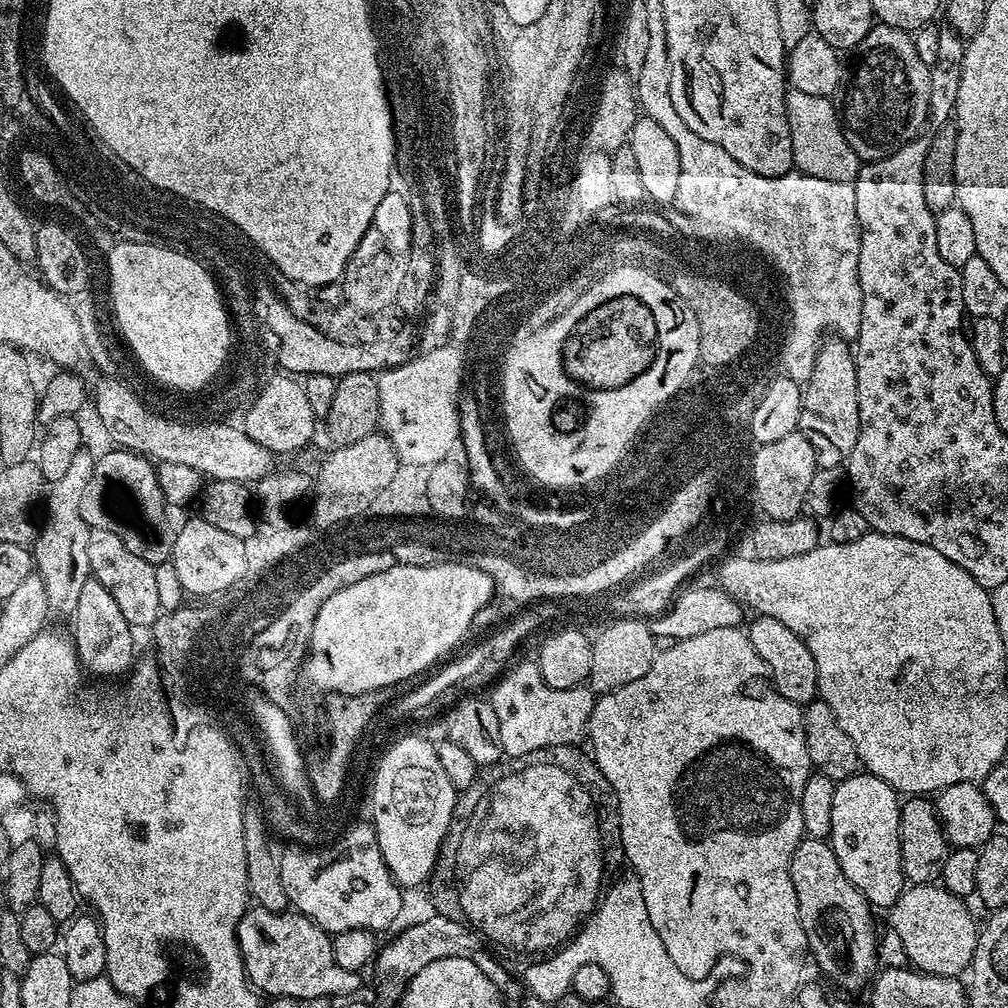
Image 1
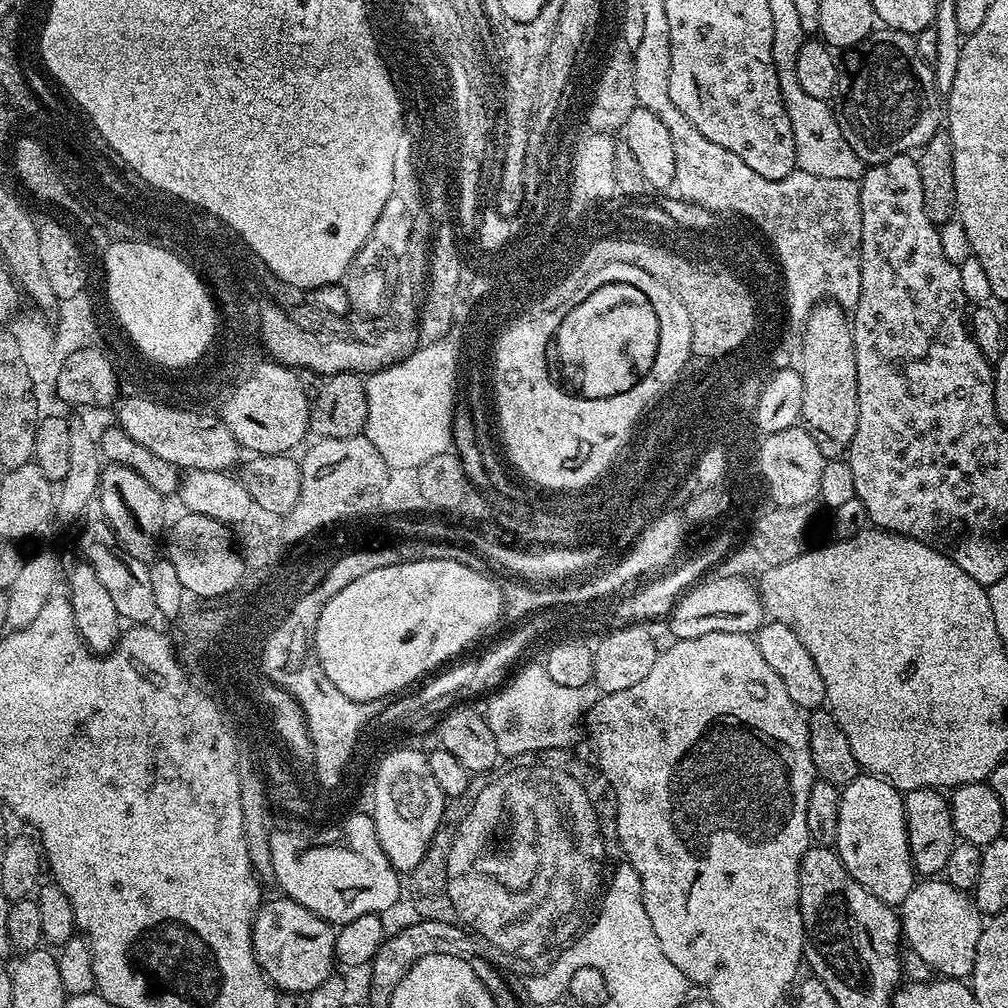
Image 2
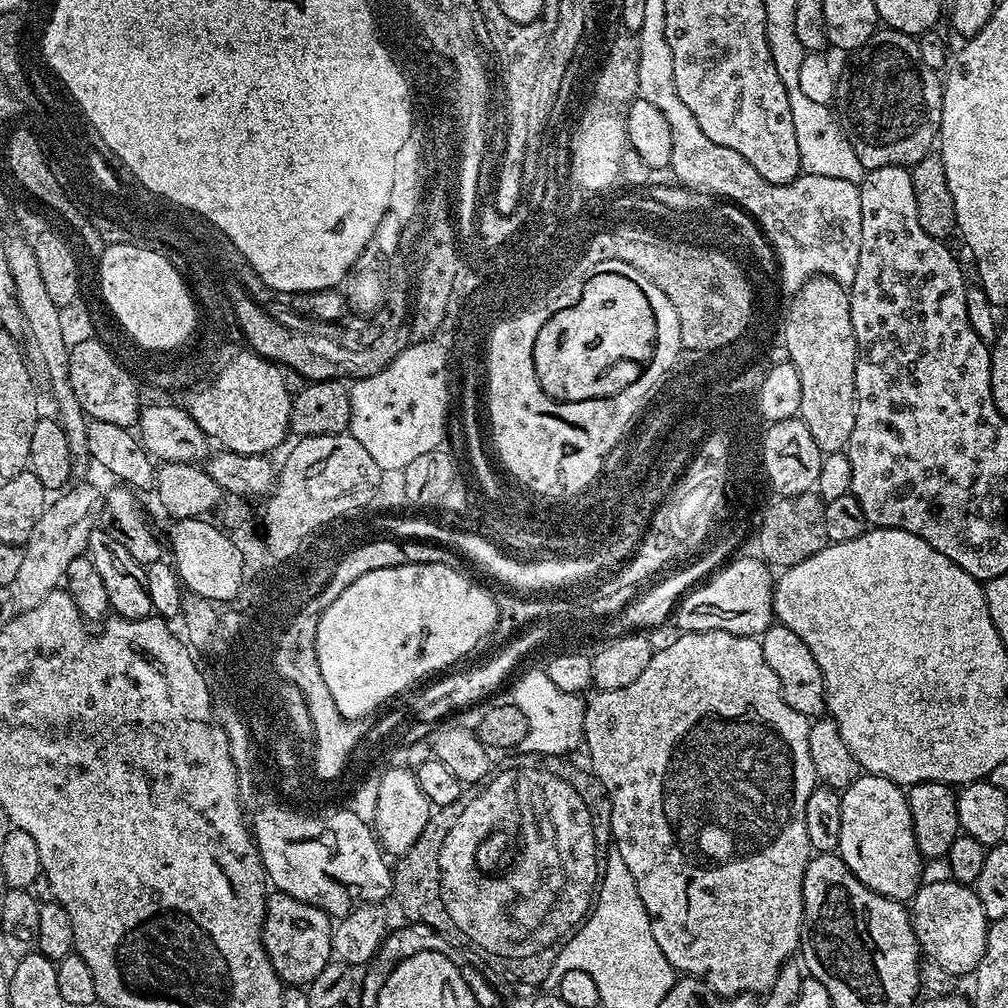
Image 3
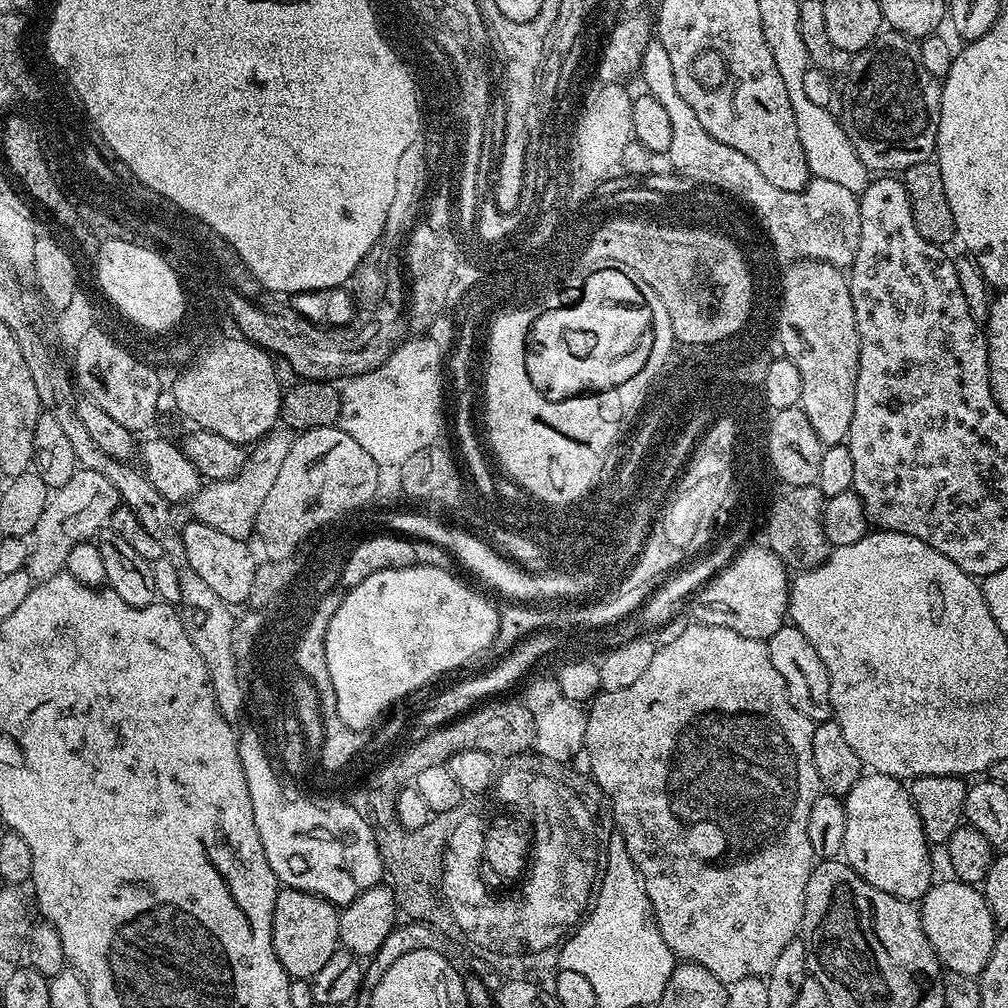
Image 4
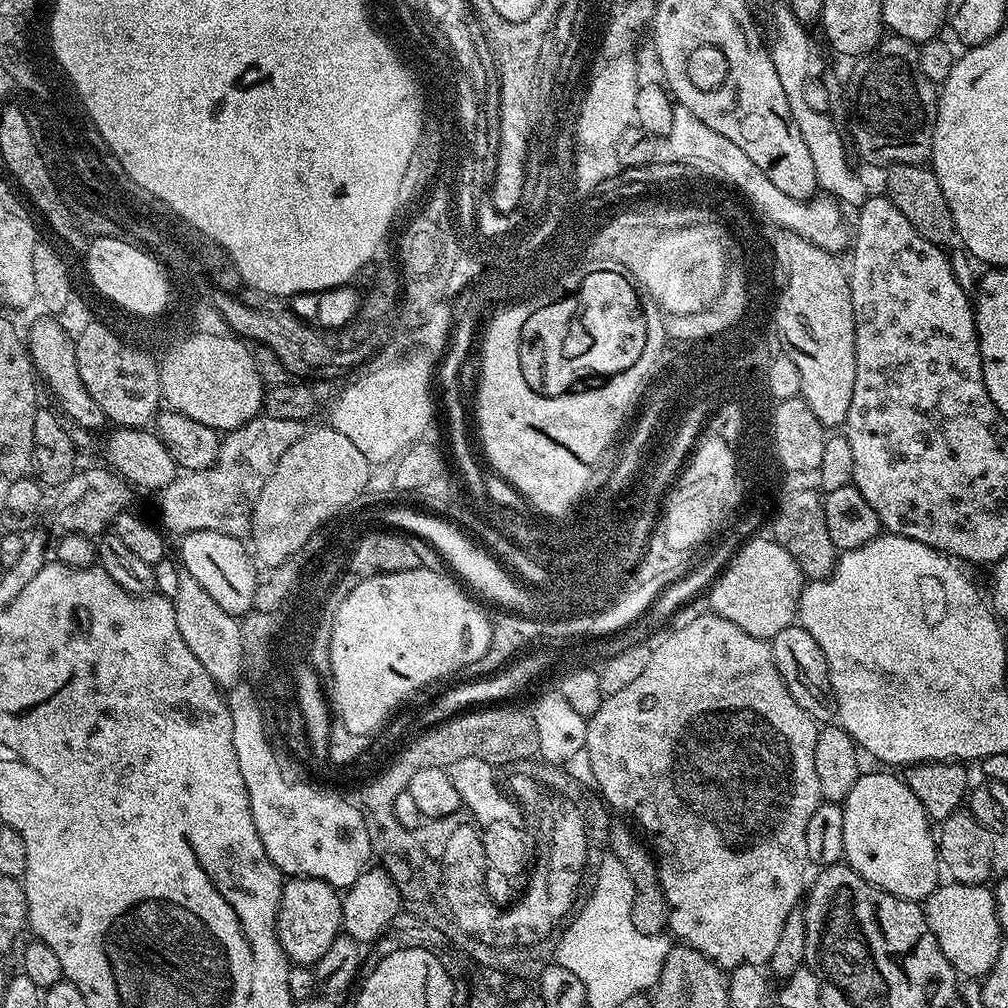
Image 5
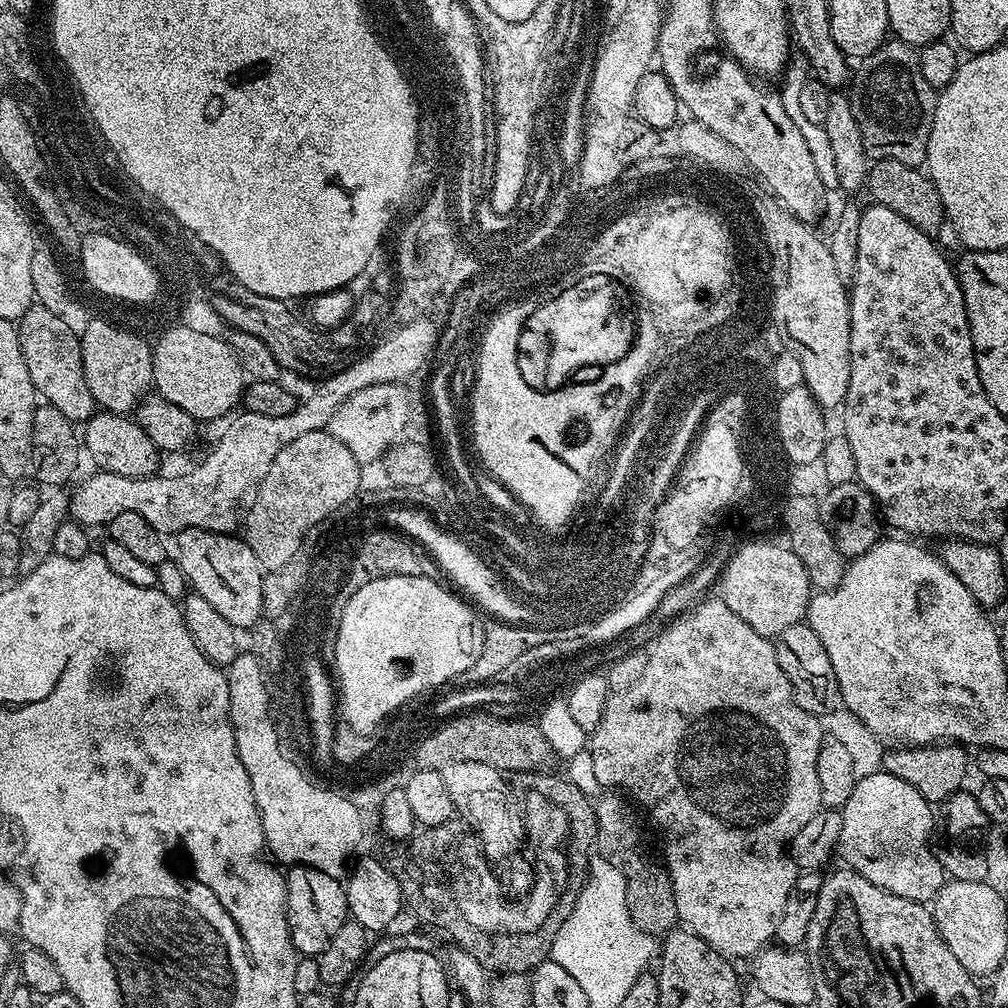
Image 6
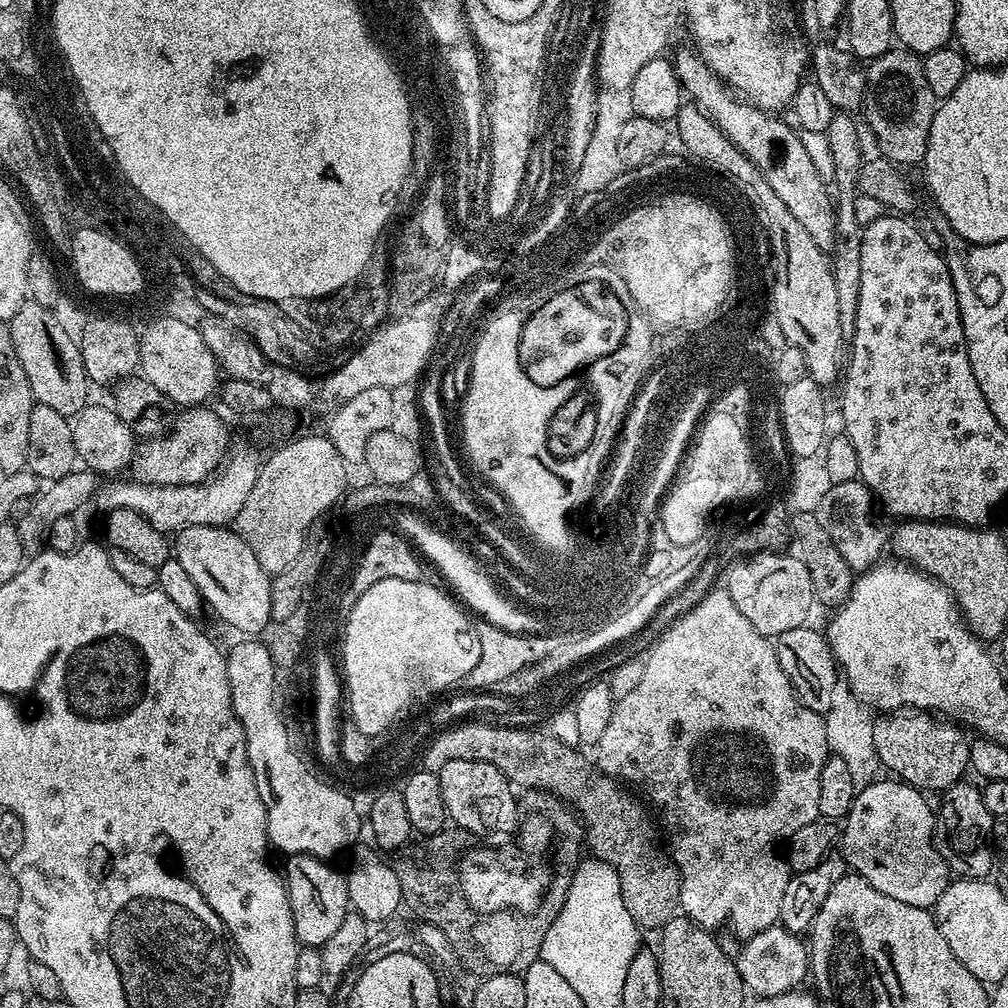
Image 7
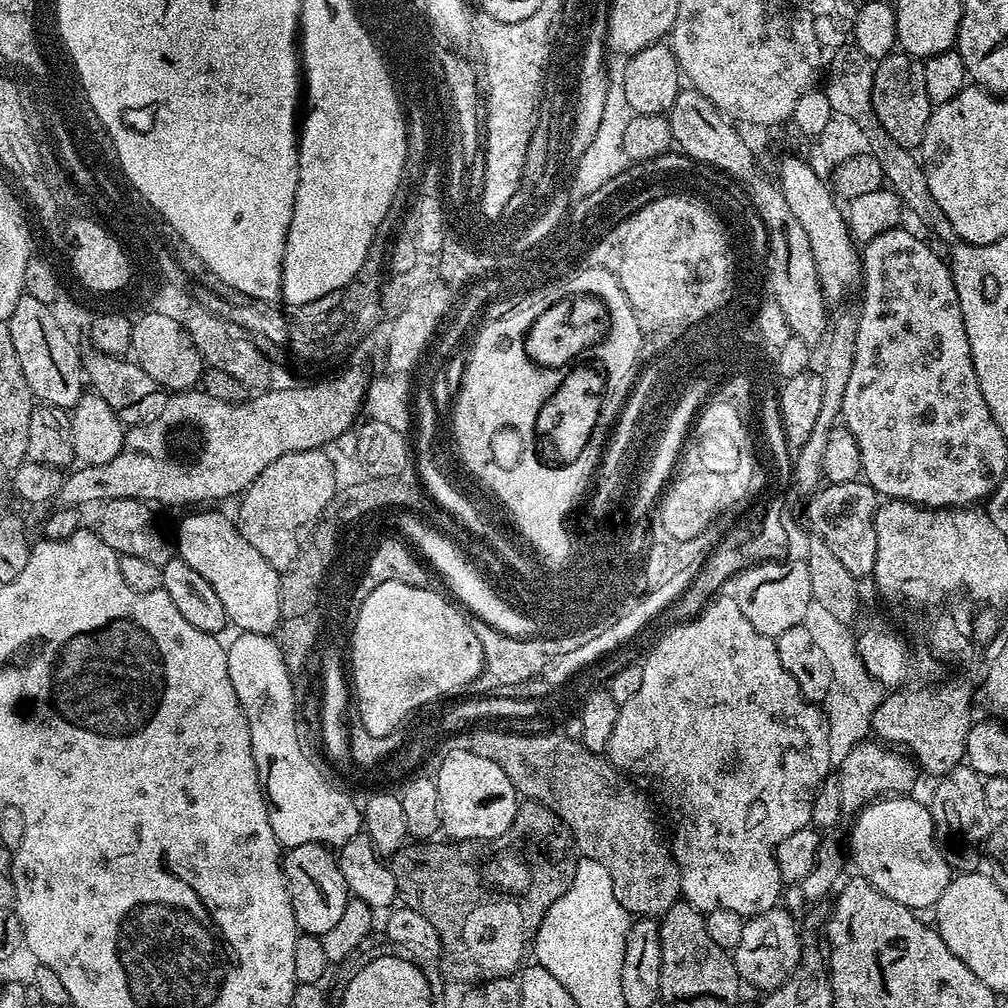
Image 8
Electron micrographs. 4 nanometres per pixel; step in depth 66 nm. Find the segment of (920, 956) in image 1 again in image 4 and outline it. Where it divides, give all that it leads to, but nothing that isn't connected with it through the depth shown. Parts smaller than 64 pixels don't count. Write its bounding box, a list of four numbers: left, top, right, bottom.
[918,878,998,977]

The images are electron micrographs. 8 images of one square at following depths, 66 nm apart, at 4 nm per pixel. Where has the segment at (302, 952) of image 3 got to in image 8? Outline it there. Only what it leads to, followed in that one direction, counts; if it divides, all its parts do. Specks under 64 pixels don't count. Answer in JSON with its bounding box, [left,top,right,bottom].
[282,844,350,938]

